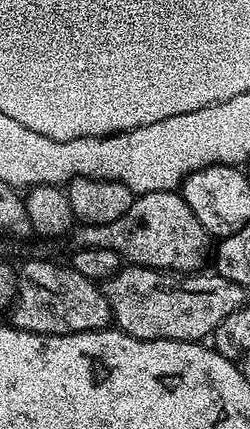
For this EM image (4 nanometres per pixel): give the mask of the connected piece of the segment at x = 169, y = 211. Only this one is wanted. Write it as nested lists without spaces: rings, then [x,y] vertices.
[[[171,189],[139,194],[132,200],[122,219],[114,219],[114,223],[105,225],[77,224],[71,230],[71,237],[76,249],[106,247],[118,251],[121,259],[133,265],[145,265],[147,269],[166,269],[185,275],[203,270],[204,260],[210,257],[209,233],[198,221],[198,215],[186,207],[179,192]]]

